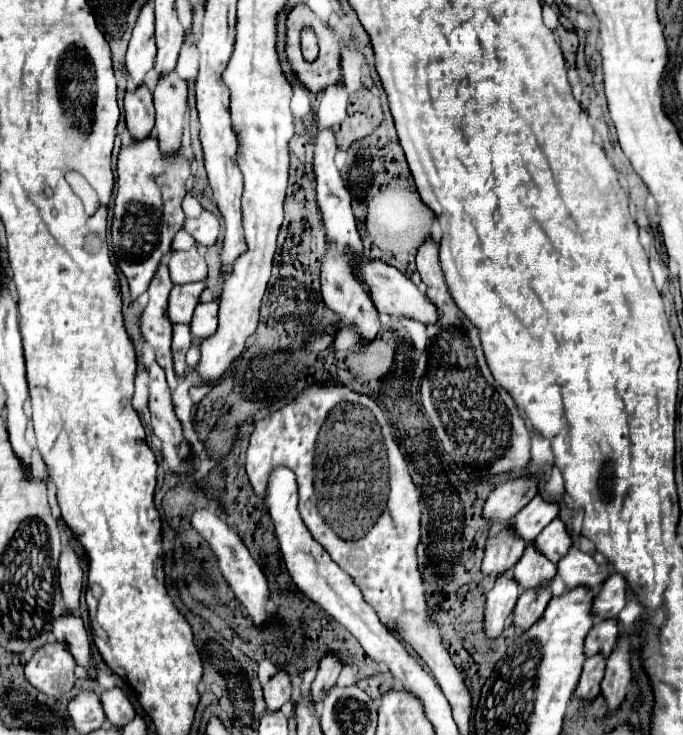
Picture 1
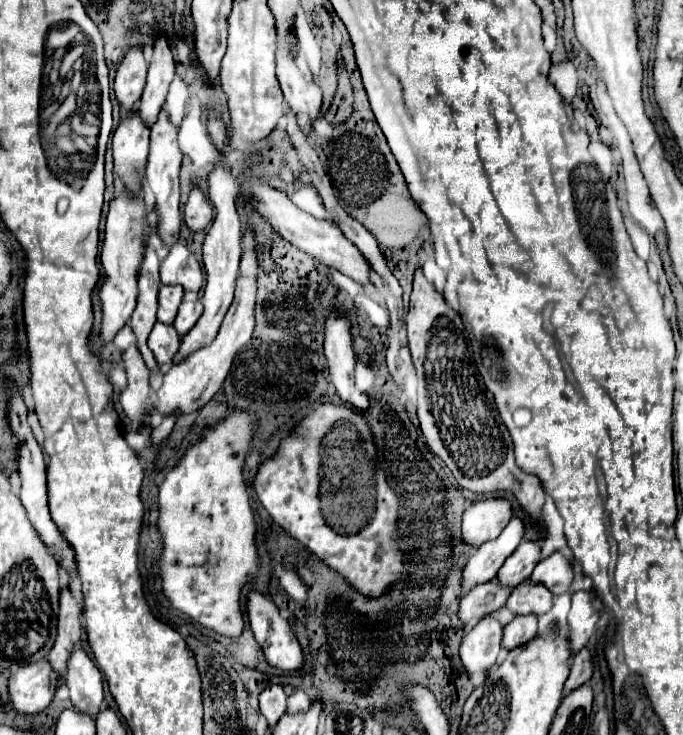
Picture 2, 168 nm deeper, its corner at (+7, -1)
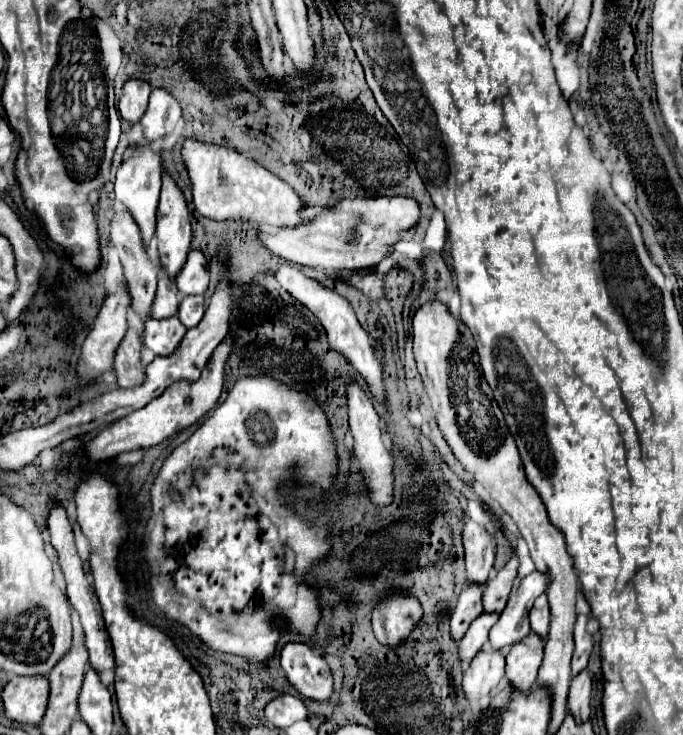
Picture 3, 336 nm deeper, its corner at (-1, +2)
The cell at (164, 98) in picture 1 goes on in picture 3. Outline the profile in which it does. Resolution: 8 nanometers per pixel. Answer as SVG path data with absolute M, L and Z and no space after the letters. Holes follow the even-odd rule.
M162 170L162 194L160 194L160 204L158 204L158 214L156 216L158 216L156 236L158 236L160 262L162 262L162 268L168 270L170 278L174 278L186 262L192 236L190 236L190 210L186 206L184 192L166 170Z

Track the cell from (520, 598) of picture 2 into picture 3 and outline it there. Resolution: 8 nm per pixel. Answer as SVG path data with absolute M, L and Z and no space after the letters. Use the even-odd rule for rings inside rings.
M546 596L536 598L536 604L530 610L530 624L532 624L532 632L546 638L548 624L550 624L550 608L548 608L548 598Z

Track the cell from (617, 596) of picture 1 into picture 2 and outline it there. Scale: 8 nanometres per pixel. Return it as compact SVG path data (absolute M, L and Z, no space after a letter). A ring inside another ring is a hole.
M578 591L572 595L572 609L568 613L568 627L570 627L568 643L572 653L578 653L582 647L586 647L590 635L596 629L598 617L600 615L592 607L592 593Z

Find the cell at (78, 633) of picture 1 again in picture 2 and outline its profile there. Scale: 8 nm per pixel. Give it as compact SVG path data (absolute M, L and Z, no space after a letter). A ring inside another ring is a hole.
M76 647L72 659L68 661L66 685L70 689L70 701L76 711L96 717L104 703L104 685L102 673L90 661L90 657Z

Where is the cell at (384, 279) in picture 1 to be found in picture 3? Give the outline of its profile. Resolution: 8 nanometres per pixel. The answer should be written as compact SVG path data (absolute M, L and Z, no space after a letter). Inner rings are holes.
M186 140L182 156L192 180L194 206L200 216L212 220L234 220L240 216L262 228L300 228L300 224L308 224L310 218L302 216L304 202L300 196L286 182L244 154L224 146Z

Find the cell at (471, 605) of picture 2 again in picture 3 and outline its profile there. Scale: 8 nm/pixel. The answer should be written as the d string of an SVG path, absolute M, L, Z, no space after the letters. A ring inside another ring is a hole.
M482 612L476 620L472 620L468 632L460 640L460 660L468 664L476 652L488 642L488 632L498 620L498 612Z

